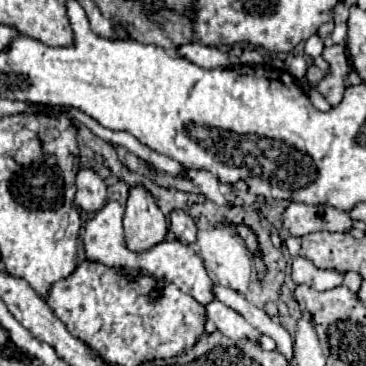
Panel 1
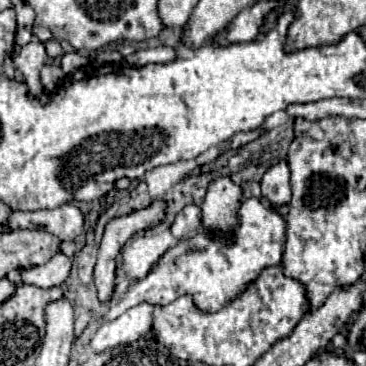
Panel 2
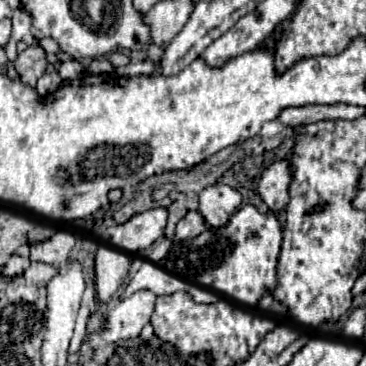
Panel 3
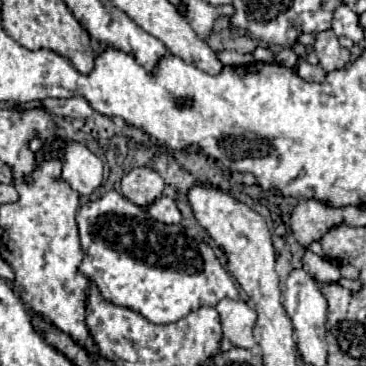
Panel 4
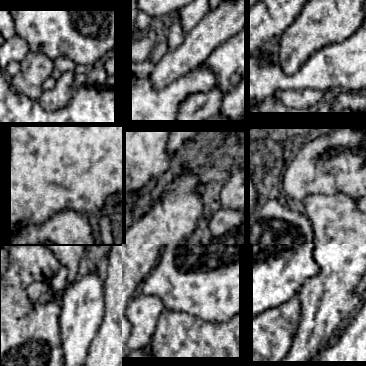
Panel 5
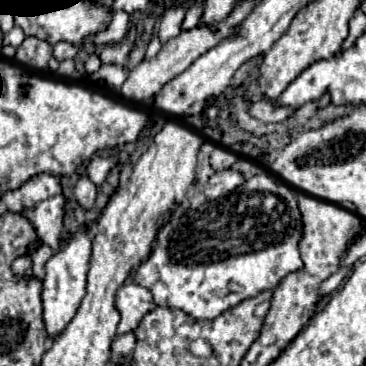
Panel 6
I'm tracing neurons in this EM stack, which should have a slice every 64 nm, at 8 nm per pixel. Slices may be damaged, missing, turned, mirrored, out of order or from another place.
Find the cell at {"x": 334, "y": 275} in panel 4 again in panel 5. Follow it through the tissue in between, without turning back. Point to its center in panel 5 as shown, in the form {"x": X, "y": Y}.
{"x": 71, "y": 233}

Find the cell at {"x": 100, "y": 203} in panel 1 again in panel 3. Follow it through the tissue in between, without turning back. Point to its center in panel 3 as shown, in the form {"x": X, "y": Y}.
{"x": 273, "y": 186}

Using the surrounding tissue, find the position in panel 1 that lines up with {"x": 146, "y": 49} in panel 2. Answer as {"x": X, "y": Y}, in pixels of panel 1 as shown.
{"x": 219, "y": 49}

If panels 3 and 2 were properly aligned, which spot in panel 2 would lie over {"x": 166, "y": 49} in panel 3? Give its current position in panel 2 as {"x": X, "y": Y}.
{"x": 170, "y": 37}

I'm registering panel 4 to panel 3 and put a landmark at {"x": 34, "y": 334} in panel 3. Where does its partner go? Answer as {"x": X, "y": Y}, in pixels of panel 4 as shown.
{"x": 336, "y": 349}

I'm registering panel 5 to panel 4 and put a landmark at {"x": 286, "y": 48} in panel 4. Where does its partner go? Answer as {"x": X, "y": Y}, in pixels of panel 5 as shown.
{"x": 76, "y": 72}

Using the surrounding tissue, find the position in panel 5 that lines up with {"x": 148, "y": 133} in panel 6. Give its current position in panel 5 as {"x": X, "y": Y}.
{"x": 155, "y": 174}

